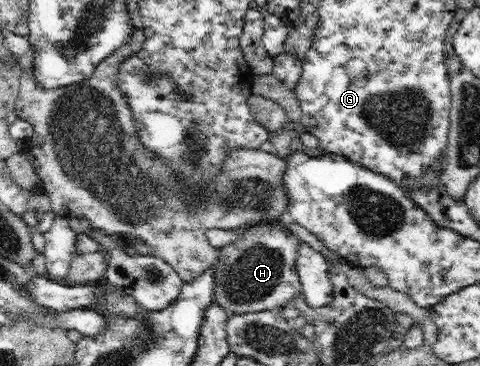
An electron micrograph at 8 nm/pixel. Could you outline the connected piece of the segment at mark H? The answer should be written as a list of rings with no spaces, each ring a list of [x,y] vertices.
[[[264,220],[260,224],[244,226],[248,228],[238,238],[223,247],[218,248],[218,259],[214,265],[214,292],[213,300],[228,312],[228,318],[232,315],[247,312],[260,312],[265,310],[279,310],[290,304],[302,293],[302,285],[297,271],[297,248],[300,241],[289,231],[282,229],[282,221]]]

